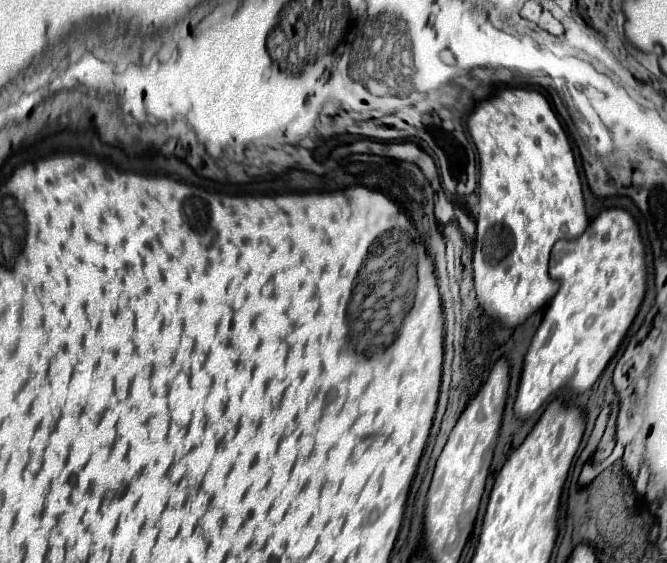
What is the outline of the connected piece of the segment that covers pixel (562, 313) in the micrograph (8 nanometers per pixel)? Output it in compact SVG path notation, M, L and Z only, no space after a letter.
M623 209L601 211L585 233L553 245L549 275L561 279L561 287L525 355L515 401L519 417L531 417L569 381L579 393L591 389L619 349L647 289L645 247L635 219Z

